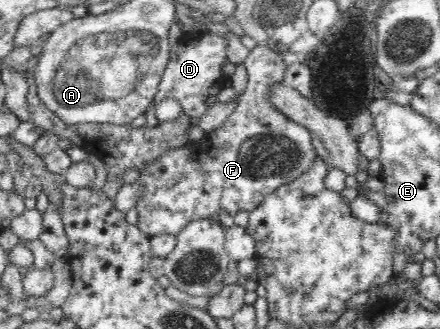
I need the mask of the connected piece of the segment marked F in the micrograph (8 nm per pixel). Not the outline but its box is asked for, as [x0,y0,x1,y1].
[134,43,319,237]

